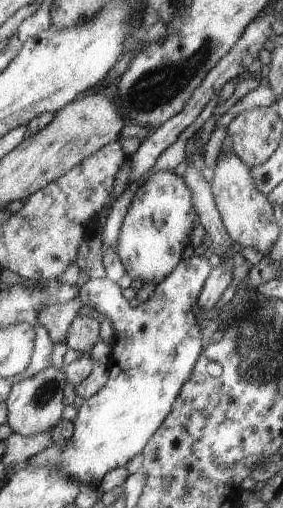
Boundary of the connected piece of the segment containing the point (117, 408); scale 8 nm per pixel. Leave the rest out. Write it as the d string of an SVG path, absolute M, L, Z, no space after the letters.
M207 255L184 259L166 280L156 285L154 294L147 301L140 302L137 307L130 306L129 301L122 295L123 289L111 278L90 278L88 283L82 285L79 296L83 305L90 307L94 315L96 312L105 315L112 323L114 344L111 346L107 362L108 381L96 395L85 399L77 409L78 414L72 421L74 433L66 445L51 443L44 447L28 459L28 467L32 465L43 468L48 465L48 469L60 469L80 483L98 485L107 473L124 467L147 447L151 437L170 415L175 400L178 399L183 385L191 379L191 373L199 361L198 357L201 356L202 335L198 329L197 315L194 315L194 305L197 305L198 293L203 291L202 287L210 279L211 271Z

